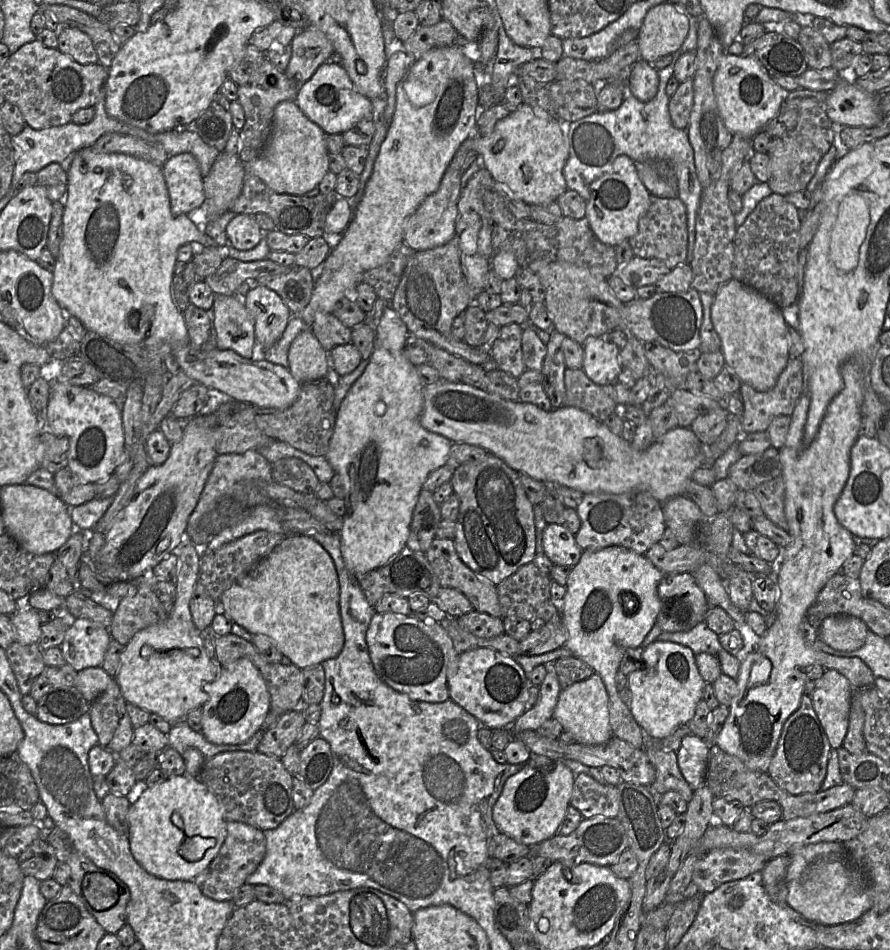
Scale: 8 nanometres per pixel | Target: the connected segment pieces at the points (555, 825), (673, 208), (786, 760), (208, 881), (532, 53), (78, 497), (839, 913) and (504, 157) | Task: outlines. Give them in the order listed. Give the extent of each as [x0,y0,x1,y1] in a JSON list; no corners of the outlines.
[[493,755,576,847],[629,194,688,269],[768,694,832,795],[193,821,266,901],[487,26,541,103],[54,468,96,507],[786,842,872,925],[471,104,569,205]]

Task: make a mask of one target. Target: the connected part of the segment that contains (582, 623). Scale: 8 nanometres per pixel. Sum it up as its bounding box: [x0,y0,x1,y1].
[561,545,664,749]

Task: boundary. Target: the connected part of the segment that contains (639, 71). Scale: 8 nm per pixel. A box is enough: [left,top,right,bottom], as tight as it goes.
[628,59,659,102]

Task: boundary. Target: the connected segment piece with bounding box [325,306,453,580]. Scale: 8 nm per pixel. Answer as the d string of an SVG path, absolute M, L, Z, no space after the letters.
M387 306L379 320L378 325L375 327L374 349L368 360L368 365L362 375L354 382L345 395L337 412L334 431L330 439L328 451L325 455L327 461L333 467L335 472L340 475L344 485L344 502L346 506L346 513L343 516L343 527L340 531L341 552L347 570L352 575L354 580L362 574L386 565L396 556L398 556L406 547L406 543L410 534L413 511L418 501L419 494L423 489L423 483L433 470L445 465L450 458L450 448L453 442L440 434L426 430L420 423L420 415L424 405L424 385L418 375L416 366L412 364L404 355L404 346L409 335L412 334L409 332L397 312L392 307Z

